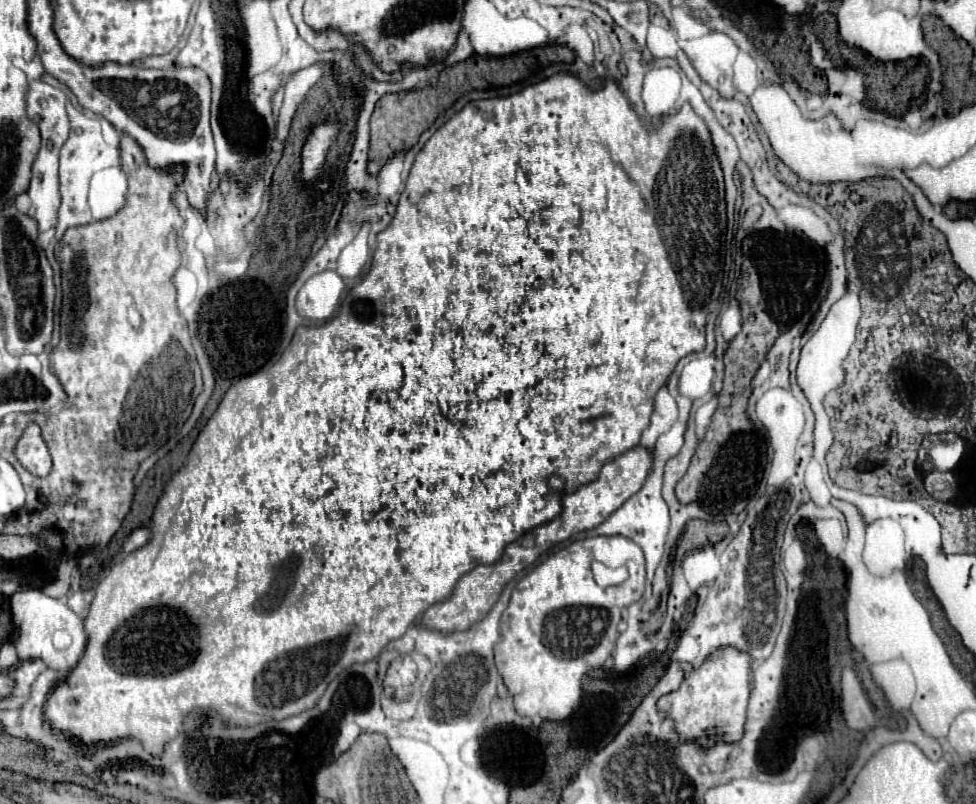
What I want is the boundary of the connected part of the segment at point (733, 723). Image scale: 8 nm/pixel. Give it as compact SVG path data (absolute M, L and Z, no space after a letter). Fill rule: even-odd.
M722 647L708 657L700 669L694 669L680 685L678 691L658 701L658 711L674 721L674 731L680 743L698 743L708 749L718 741L734 743L744 735L746 705L750 697L750 659L734 647Z

